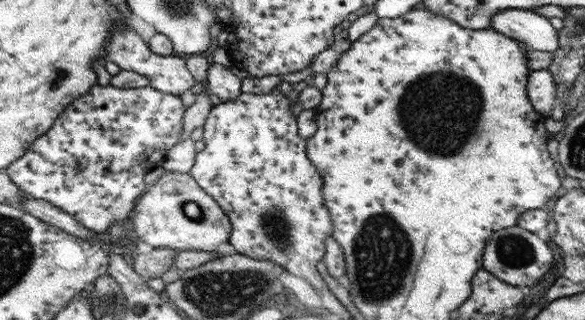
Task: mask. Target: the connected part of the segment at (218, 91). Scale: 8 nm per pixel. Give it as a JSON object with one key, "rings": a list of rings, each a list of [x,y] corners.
{"rings":[[[218,63],[209,65],[206,80],[210,94],[221,98],[222,102],[235,101],[243,92],[241,74]]]}

